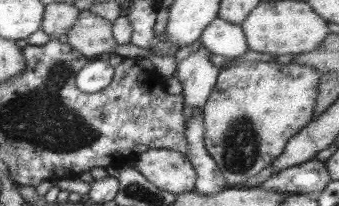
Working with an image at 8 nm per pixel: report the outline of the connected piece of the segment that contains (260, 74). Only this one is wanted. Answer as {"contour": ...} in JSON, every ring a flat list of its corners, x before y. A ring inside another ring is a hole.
{"contour":[[247,61,235,67,220,68,209,99,202,107,204,136,207,153,216,161,229,187,244,185,249,177,258,175,277,157,281,156,290,139,313,121,314,105,323,75,315,67]]}

